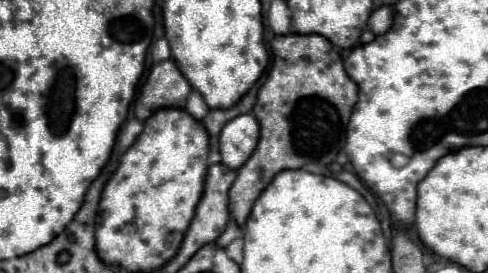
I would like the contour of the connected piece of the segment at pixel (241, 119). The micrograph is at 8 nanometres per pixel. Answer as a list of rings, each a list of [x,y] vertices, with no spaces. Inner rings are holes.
[[[241,114],[225,124],[219,136],[223,164],[237,170],[247,162],[259,142],[259,124],[253,114]]]

